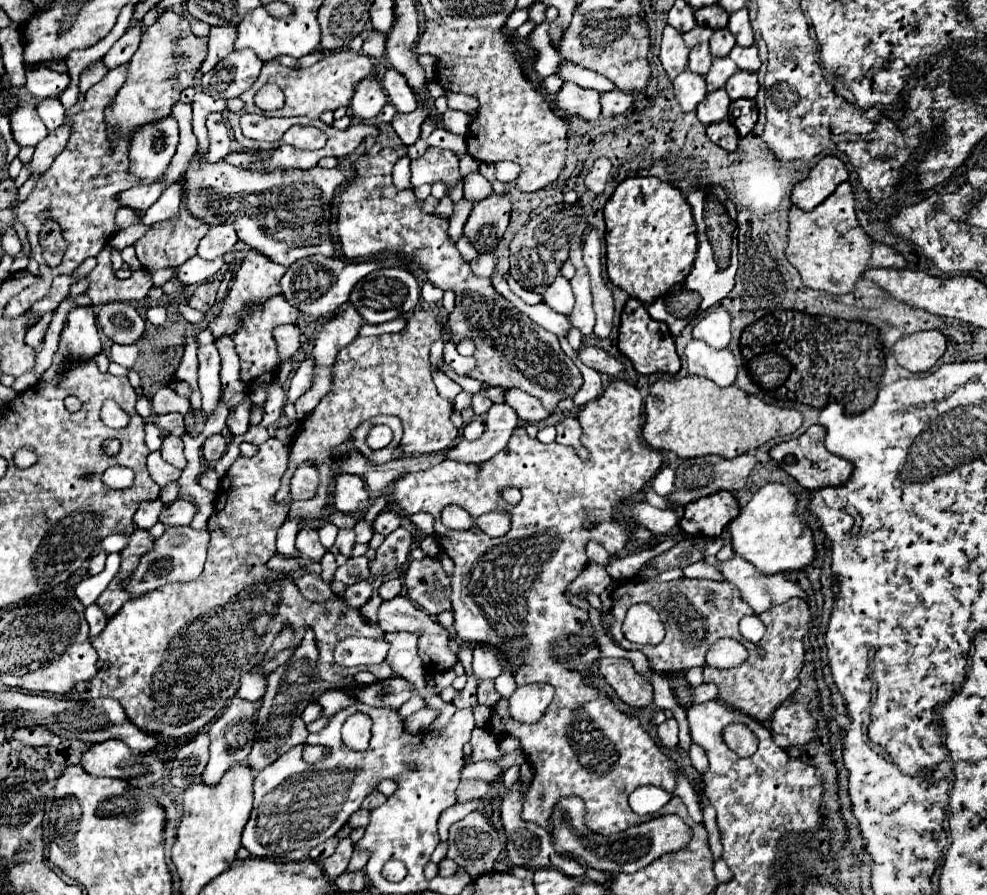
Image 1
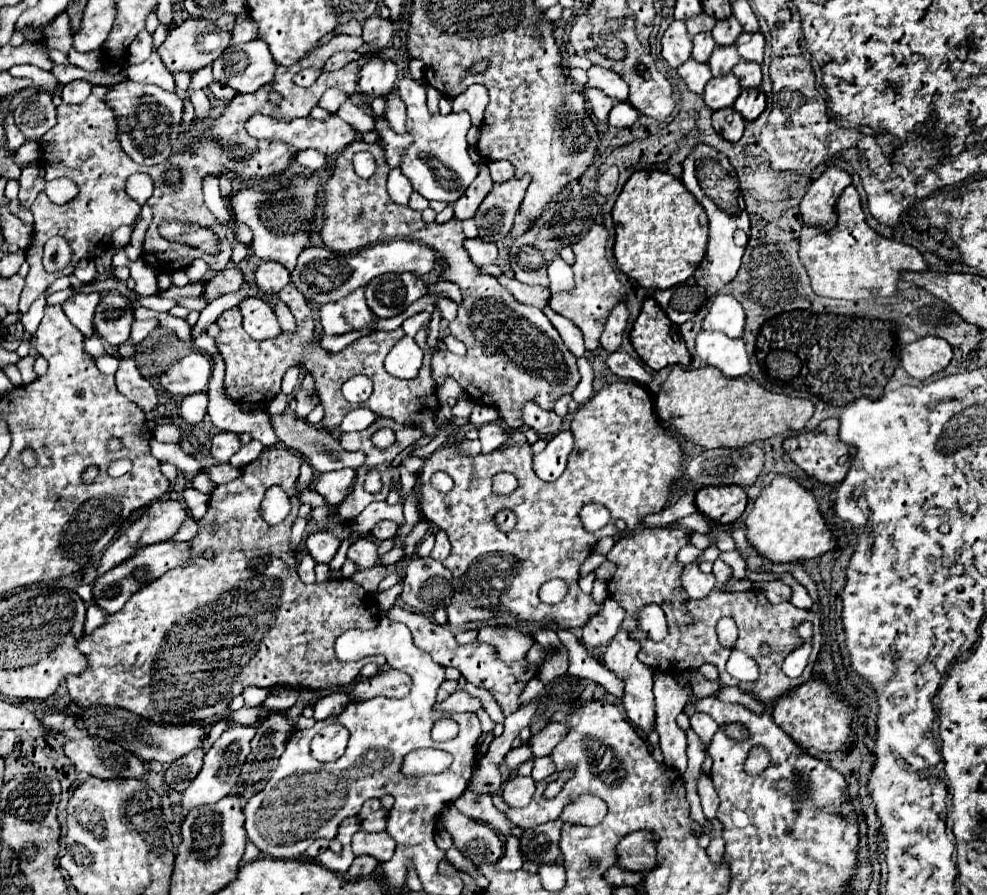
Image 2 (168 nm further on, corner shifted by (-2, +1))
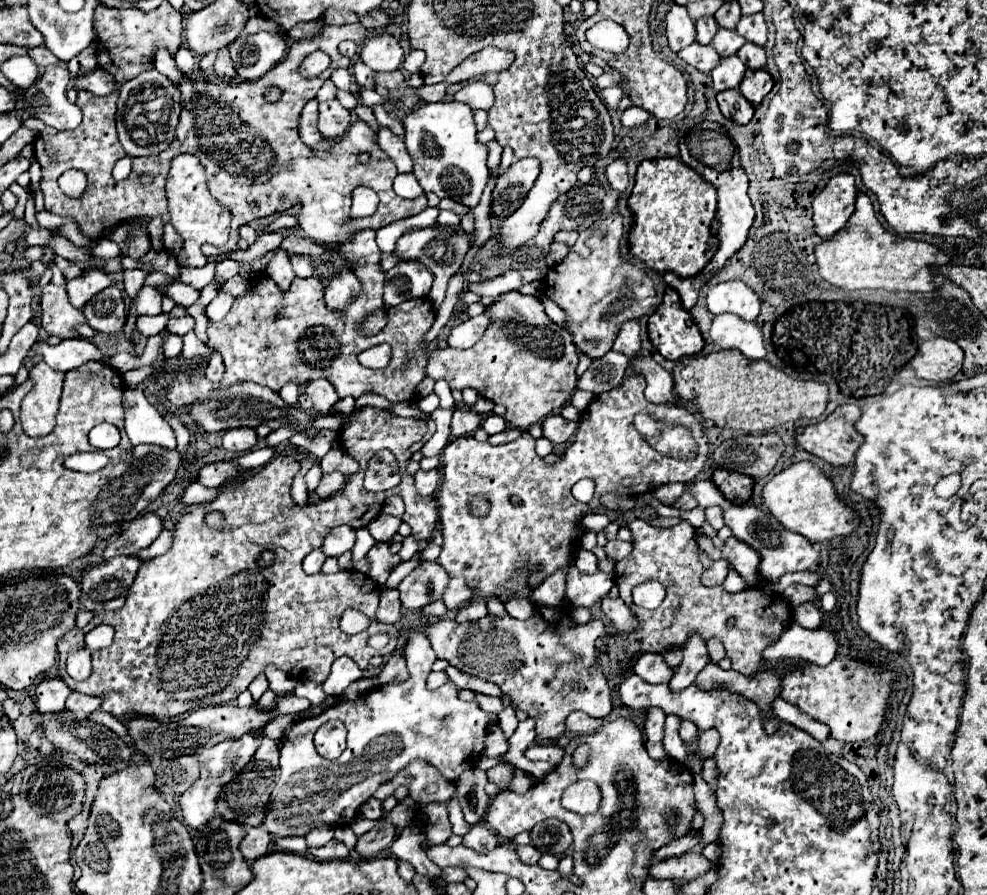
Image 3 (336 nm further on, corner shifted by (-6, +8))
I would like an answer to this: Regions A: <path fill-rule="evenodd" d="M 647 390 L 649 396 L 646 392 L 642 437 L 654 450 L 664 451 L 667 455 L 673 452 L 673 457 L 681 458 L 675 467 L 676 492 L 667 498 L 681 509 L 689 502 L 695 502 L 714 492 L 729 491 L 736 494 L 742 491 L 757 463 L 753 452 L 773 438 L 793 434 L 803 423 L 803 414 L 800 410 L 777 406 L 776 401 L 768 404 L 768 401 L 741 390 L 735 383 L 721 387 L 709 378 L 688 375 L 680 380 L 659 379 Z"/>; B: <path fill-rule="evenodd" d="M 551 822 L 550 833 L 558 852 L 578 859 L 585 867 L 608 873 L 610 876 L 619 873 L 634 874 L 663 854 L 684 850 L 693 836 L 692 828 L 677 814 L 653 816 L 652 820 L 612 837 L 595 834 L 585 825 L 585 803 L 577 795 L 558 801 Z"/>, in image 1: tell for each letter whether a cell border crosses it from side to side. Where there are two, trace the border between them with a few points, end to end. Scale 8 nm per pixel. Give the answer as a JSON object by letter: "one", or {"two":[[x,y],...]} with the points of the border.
{"A":{"two":[[752,453],[741,453],[731,459],[710,453],[681,460]]},"B":"one"}

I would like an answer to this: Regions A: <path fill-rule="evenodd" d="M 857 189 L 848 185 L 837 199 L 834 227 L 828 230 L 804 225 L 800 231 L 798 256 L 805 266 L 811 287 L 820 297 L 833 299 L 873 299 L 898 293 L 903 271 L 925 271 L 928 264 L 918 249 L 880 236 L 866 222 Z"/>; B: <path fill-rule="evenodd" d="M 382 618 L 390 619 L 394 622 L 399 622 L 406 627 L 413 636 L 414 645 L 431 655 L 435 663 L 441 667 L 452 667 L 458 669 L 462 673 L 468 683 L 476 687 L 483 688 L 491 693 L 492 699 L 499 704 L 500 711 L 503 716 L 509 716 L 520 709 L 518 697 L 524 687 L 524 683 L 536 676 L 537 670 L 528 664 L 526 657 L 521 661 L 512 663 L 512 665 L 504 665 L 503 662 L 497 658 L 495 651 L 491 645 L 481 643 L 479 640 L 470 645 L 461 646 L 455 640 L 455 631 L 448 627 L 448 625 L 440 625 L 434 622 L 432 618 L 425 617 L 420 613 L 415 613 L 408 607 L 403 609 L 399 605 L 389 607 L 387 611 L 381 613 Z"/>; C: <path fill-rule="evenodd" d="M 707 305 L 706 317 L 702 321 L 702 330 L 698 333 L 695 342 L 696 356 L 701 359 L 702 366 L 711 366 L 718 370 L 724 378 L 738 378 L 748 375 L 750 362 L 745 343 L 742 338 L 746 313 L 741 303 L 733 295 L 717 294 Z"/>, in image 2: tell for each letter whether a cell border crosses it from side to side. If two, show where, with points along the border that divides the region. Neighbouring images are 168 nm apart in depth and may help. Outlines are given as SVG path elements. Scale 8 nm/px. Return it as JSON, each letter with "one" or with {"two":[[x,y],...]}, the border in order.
{"A":"one","B":"one","C":{"two":[[702,330],[720,330],[728,337],[741,338]]}}

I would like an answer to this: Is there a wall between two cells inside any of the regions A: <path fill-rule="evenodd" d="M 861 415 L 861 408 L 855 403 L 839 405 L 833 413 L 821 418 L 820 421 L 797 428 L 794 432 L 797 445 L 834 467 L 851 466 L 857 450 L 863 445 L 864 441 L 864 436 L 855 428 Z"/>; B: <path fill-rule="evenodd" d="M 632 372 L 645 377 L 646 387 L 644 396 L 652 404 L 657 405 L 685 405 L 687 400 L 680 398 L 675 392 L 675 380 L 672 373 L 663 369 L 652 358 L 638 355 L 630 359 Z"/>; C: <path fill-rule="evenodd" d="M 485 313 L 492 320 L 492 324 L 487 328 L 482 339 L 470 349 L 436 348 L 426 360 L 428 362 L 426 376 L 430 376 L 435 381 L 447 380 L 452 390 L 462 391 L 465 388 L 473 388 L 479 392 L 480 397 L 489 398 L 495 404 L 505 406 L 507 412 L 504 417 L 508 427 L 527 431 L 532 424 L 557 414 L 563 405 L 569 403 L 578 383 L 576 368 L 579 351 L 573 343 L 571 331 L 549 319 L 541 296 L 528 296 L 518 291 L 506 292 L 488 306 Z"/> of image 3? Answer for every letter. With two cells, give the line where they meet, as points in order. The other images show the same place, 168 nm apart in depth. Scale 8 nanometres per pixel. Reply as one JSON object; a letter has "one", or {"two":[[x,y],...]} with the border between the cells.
{"A":"one","B":"one","C":"one"}

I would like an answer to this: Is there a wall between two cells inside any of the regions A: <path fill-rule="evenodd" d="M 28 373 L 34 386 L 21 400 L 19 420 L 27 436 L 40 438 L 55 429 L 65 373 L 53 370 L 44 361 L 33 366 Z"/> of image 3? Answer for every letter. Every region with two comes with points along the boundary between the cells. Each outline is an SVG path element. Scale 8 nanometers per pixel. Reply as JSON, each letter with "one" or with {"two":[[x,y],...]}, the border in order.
{"A":"one"}

